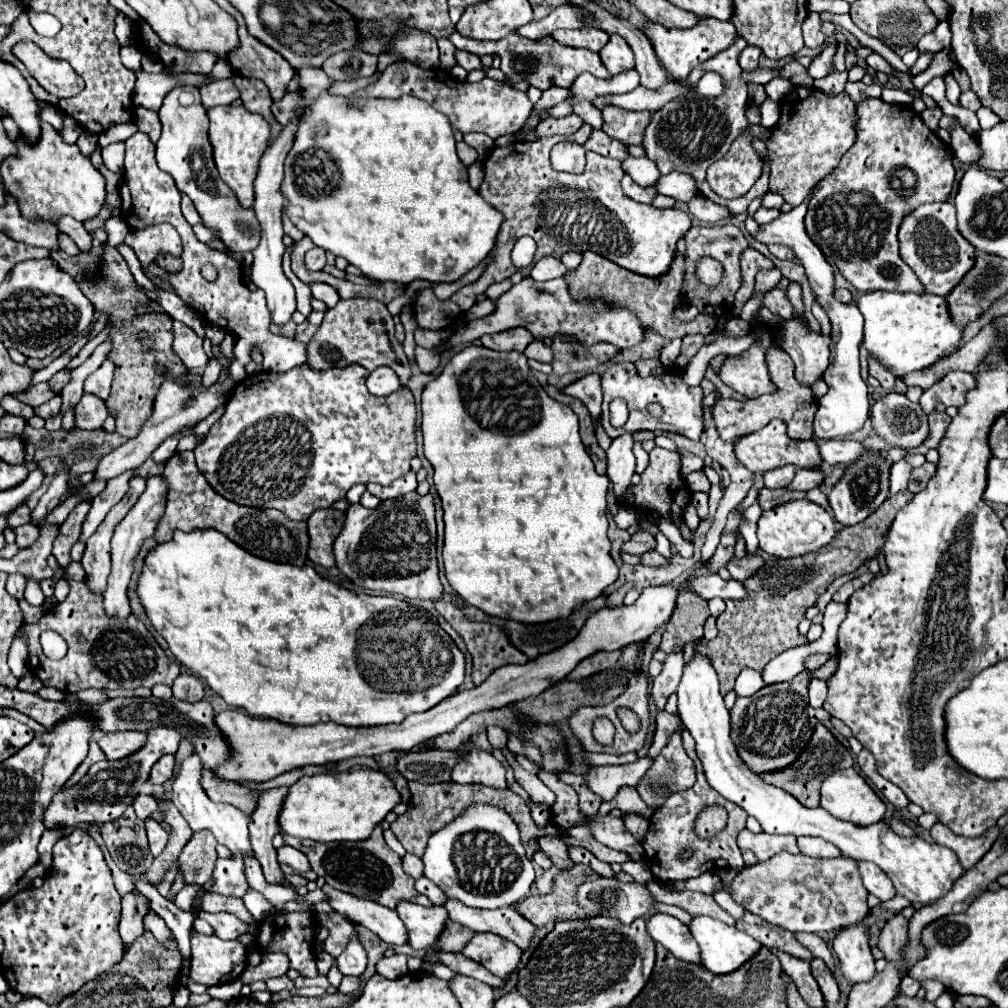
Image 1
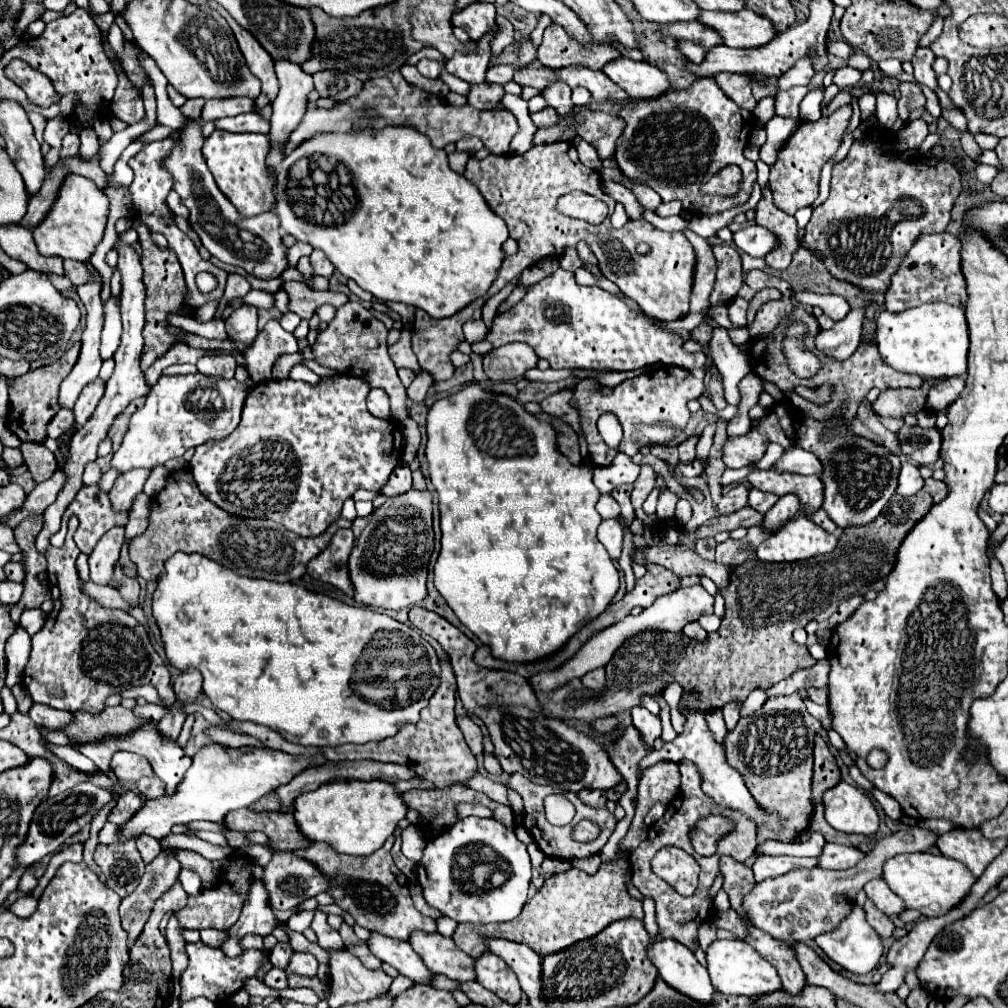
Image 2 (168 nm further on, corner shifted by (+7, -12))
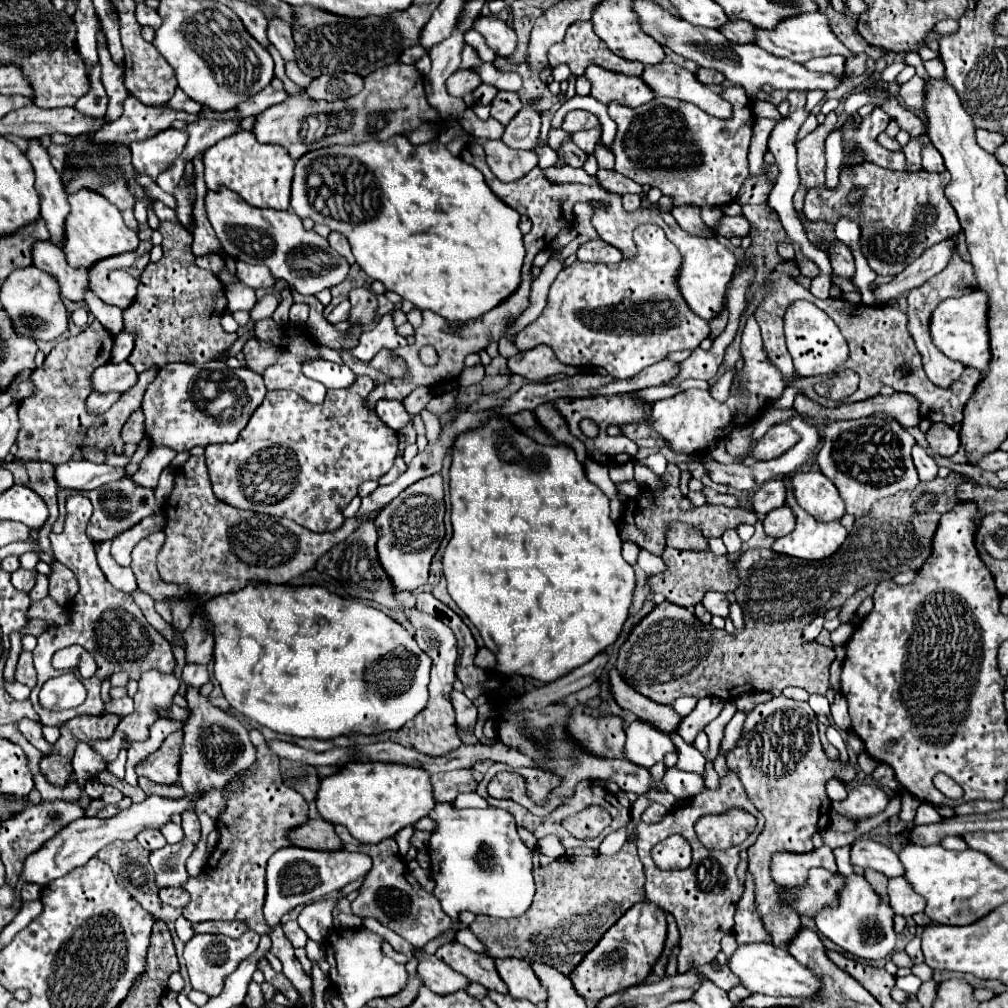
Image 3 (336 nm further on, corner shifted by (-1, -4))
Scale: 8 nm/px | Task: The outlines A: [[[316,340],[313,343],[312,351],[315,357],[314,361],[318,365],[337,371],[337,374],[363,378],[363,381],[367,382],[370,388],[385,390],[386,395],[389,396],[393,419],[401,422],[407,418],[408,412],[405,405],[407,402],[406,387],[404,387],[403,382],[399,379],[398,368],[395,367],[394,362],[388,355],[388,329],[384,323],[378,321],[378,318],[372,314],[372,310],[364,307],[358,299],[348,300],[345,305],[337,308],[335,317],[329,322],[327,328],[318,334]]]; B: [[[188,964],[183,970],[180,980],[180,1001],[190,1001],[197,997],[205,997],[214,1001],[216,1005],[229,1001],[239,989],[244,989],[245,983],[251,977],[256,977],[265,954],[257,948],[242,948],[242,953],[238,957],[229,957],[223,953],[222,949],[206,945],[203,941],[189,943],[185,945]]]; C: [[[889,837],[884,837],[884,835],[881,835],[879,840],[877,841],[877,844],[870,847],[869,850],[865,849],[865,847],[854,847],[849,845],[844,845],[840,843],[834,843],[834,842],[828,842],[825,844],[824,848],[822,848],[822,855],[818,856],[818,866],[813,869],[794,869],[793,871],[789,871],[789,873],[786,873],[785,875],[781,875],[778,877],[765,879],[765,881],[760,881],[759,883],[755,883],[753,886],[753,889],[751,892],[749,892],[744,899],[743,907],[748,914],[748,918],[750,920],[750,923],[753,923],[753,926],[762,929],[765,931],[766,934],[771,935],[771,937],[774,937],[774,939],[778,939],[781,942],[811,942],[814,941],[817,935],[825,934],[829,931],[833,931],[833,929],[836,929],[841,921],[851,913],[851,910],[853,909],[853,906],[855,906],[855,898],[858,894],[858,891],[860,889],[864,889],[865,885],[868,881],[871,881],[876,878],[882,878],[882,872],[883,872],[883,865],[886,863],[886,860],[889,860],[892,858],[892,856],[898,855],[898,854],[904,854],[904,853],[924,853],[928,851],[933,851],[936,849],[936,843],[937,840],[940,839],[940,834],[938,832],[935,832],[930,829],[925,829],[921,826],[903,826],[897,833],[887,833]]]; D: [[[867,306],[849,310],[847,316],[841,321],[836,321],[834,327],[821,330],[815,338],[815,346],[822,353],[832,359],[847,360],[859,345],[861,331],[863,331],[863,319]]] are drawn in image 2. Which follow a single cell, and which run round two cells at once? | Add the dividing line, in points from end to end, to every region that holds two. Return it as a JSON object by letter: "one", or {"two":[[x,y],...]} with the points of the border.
{"A":"one","B":"one","C":{"two":[[867,850],[865,856],[849,868],[829,869],[817,866]]},"D":"one"}

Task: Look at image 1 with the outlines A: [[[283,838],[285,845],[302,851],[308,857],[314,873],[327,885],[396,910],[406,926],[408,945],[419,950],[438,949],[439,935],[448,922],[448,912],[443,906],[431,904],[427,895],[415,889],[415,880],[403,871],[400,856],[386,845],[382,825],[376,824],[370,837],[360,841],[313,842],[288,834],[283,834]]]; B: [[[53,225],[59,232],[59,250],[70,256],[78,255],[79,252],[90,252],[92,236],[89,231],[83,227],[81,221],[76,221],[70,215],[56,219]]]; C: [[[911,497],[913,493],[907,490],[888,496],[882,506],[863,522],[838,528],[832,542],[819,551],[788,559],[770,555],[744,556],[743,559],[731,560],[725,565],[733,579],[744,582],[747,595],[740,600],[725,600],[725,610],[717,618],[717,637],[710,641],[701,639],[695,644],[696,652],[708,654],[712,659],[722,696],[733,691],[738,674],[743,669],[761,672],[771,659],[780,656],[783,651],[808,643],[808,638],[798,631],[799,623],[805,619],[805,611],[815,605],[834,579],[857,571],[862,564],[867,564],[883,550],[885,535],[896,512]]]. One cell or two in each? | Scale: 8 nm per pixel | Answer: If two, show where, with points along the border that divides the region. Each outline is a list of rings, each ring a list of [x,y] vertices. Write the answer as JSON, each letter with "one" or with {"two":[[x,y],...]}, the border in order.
{"A":{"two":[[430,904],[424,905],[415,901],[403,900],[395,909]]},"B":{"two":[[59,232],[64,232],[79,251]]},"C":{"two":[[762,556],[764,559],[763,565],[744,582]]}}

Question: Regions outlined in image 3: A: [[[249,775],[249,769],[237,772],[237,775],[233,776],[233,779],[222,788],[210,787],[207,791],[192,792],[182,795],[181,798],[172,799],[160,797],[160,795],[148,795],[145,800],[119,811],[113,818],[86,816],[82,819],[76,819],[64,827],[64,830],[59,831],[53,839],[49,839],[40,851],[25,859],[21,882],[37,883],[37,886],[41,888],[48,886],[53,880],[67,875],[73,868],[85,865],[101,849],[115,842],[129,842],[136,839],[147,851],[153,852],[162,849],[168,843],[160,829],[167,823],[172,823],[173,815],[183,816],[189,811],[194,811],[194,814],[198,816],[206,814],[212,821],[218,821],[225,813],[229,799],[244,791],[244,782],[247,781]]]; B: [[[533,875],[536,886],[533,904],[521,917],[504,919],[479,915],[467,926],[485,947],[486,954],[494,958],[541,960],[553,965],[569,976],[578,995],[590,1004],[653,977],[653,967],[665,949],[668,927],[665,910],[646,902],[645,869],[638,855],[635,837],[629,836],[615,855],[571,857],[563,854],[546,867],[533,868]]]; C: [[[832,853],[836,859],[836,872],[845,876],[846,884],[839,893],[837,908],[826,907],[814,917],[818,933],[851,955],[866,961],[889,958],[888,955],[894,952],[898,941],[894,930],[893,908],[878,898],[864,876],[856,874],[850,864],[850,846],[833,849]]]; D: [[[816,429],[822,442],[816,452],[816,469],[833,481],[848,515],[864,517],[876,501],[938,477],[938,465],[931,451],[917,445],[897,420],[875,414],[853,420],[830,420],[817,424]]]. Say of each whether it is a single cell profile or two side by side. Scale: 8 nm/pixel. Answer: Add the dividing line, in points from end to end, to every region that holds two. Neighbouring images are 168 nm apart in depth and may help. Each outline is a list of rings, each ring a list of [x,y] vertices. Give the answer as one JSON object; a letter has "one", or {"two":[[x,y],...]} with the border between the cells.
{"A":{"two":[[159,830],[144,829],[136,838]]},"B":{"two":[[645,902],[641,901],[633,904],[598,939],[569,972],[569,975]]},"C":"one","D":{"two":[[916,444],[911,448],[911,459],[920,481]]}}

